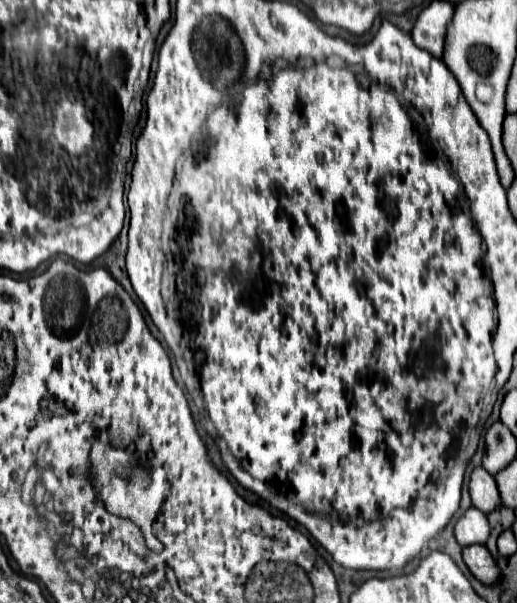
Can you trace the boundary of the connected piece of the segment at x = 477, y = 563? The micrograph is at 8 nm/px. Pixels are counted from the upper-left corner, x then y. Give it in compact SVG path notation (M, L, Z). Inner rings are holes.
M470 545L462 549L462 559L466 563L466 567L470 569L470 573L490 585L490 581L494 581L494 577L498 577L498 567L492 559L492 555L488 553L488 549L484 545Z

